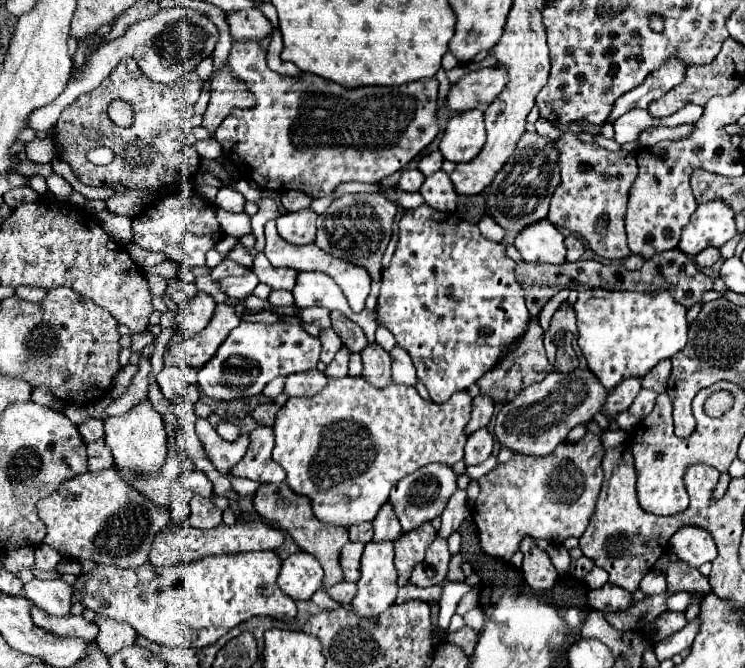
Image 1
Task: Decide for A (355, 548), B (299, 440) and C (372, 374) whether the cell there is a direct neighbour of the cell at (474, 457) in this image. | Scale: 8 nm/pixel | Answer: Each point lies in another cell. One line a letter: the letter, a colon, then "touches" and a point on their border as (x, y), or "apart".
A: apart
B: touches (463, 448)
C: apart

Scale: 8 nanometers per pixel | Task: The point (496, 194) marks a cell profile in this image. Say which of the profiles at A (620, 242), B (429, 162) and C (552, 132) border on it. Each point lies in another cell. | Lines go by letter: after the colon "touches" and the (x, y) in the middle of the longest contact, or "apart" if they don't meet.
A: touches (559, 180)
B: apart
C: touches (545, 137)

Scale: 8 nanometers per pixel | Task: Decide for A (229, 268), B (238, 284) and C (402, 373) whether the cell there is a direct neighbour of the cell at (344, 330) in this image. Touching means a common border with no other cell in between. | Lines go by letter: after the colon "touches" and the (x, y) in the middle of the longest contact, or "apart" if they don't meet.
A: apart
B: apart
C: apart

